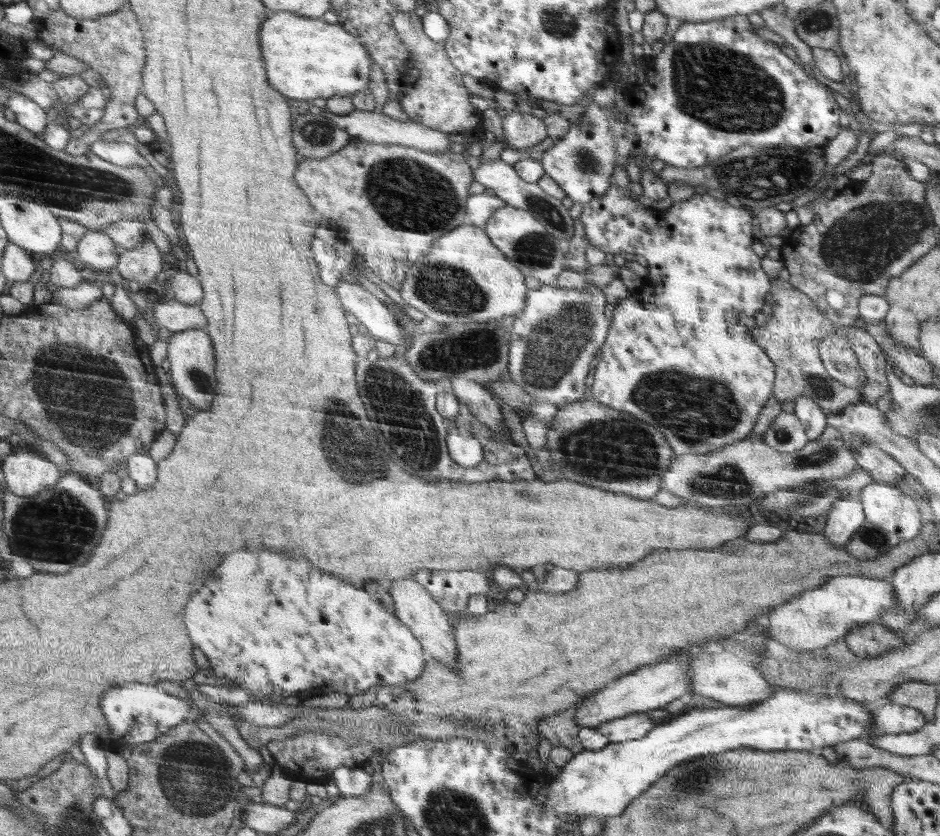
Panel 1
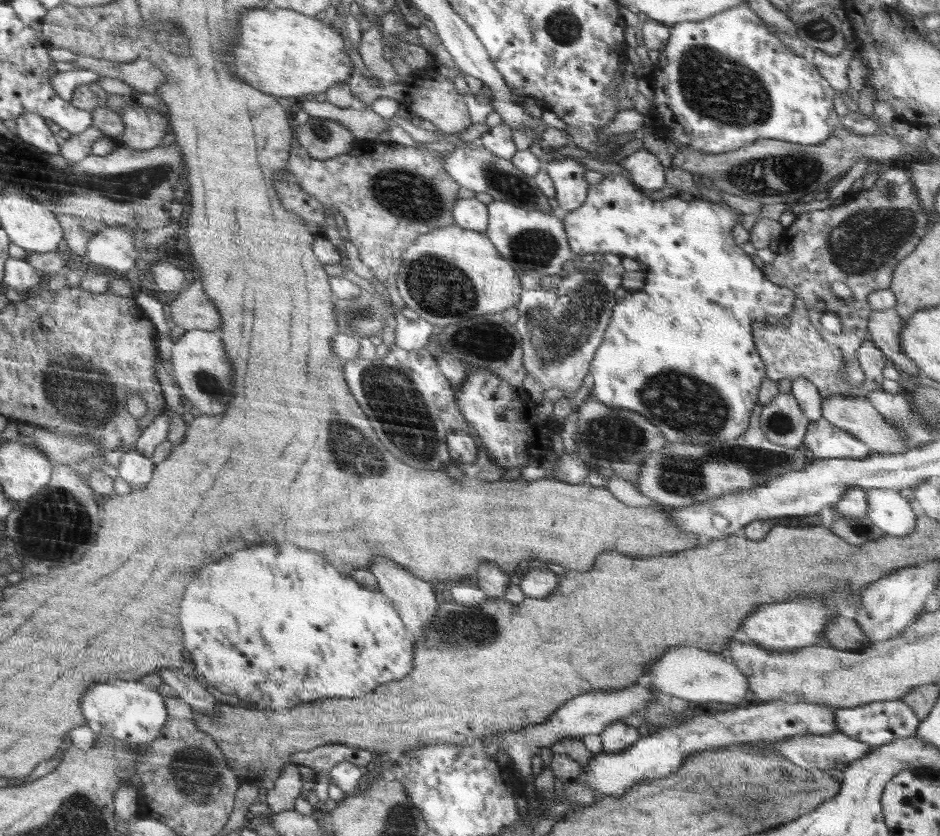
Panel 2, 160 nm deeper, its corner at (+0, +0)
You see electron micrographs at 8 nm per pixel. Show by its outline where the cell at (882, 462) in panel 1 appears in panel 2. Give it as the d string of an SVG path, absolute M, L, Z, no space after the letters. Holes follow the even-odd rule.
M822 417L809 423L801 446L806 446L817 459L862 460L873 453L852 433L835 427Z

